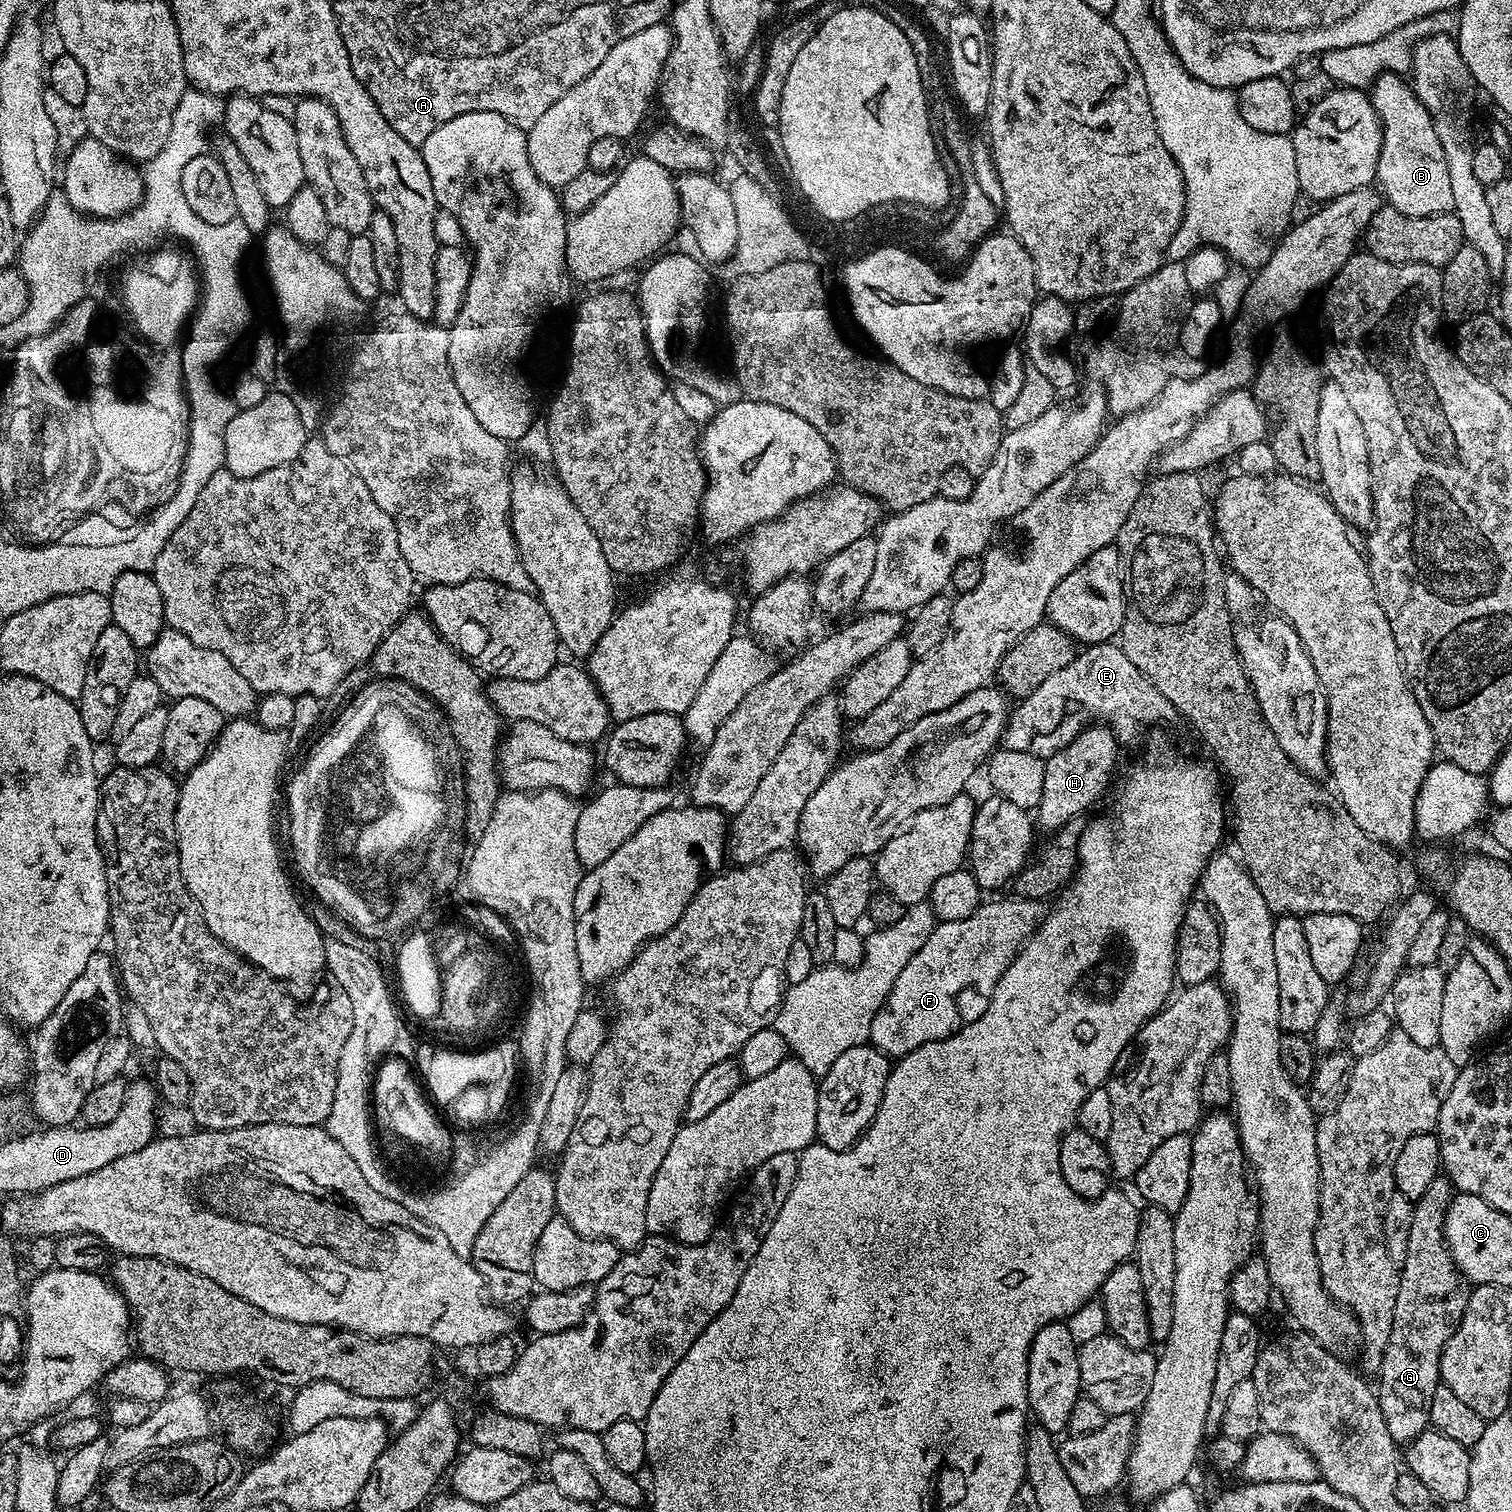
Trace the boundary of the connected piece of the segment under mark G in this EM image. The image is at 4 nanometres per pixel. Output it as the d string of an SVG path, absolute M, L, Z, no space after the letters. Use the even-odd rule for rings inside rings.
M1441 1174L1430 1182L1426 1194L1414 1204L1414 1222L1410 1222L1410 1242L1406 1246L1406 1262L1400 1268L1400 1285L1398 1298L1394 1298L1394 1326L1390 1326L1390 1342L1386 1342L1384 1357L1378 1369L1380 1388L1378 1397L1382 1418L1386 1430L1397 1446L1411 1445L1423 1432L1430 1428L1430 1402L1434 1398L1434 1390L1441 1383L1440 1355L1450 1335L1448 1324L1448 1308L1444 1303L1456 1292L1456 1287L1462 1284L1458 1277L1456 1265L1448 1253L1444 1243L1444 1211L1452 1201L1454 1189L1452 1181Z

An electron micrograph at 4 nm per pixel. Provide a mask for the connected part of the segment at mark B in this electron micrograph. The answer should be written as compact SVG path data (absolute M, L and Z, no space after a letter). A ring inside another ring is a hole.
M1386 72L1372 85L1370 95L1374 110L1384 126L1384 141L1376 167L1376 180L1383 199L1407 216L1436 216L1440 212L1452 212L1454 197L1450 191L1450 170L1446 170L1446 154L1442 150L1442 142L1438 142L1438 134L1432 128L1430 114L1416 97L1411 83L1403 75Z

